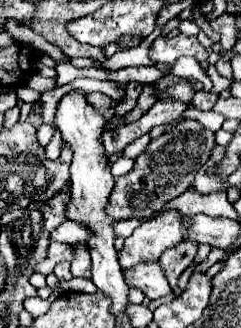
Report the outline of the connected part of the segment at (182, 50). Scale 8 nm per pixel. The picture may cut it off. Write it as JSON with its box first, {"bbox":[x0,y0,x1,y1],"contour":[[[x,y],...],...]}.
{"bbox":[148,36,208,74],"contour":[[[172,36],[172,38],[158,38],[150,44],[148,48],[148,56],[154,62],[154,66],[158,70],[162,70],[164,74],[172,70],[174,62],[180,56],[194,56],[198,62],[206,62],[208,60],[208,52],[206,48],[196,40],[196,36]]]}

